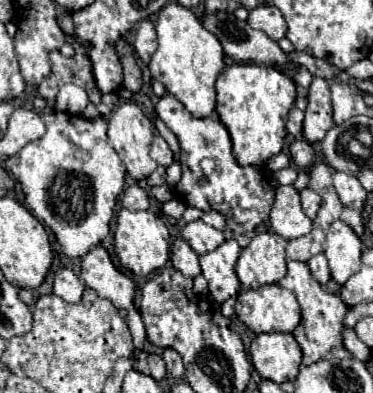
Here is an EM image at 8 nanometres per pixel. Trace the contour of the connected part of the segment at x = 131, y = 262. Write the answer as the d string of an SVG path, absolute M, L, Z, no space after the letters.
M121 209L117 215L113 245L121 265L135 275L149 275L157 269L163 269L169 261L169 229L165 227L163 217L155 209L147 211Z

